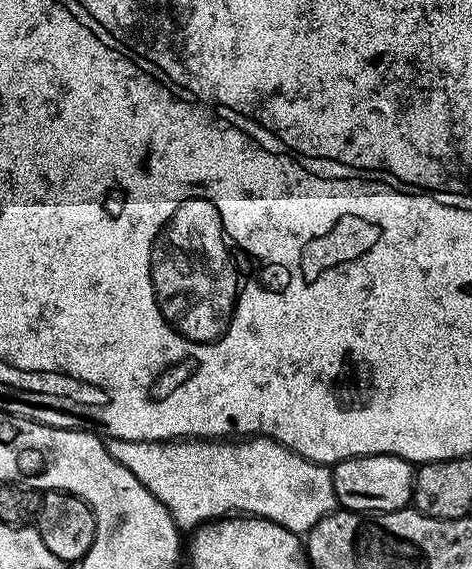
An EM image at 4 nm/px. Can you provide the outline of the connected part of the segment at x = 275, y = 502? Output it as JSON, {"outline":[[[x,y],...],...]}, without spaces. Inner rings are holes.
{"outline":[[[107,438],[105,445],[109,456],[129,468],[165,504],[176,526],[187,532],[216,518],[239,515],[264,518],[303,536],[337,506],[330,469],[305,460],[271,438],[169,442],[122,442]]]}

